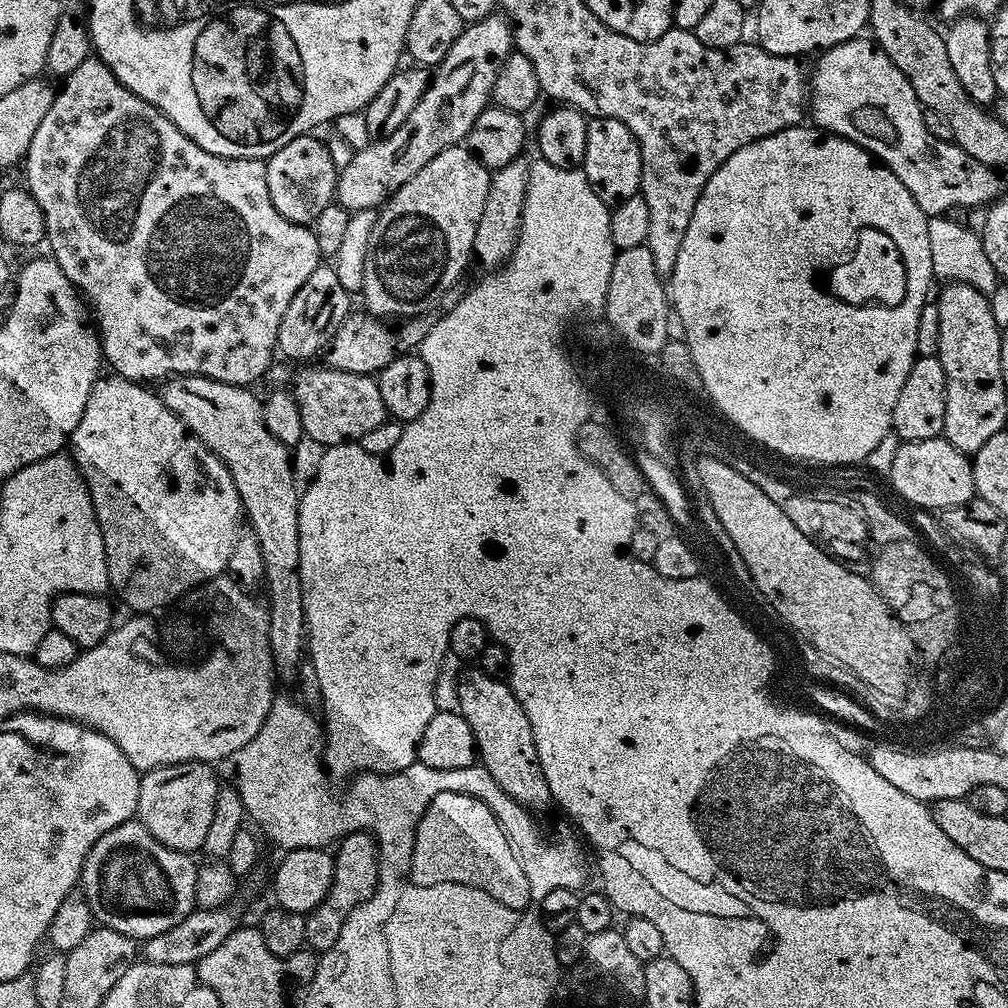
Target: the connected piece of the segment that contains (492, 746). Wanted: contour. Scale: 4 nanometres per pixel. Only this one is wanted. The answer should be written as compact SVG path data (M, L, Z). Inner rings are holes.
M479 666L465 668L468 669L456 680L456 700L460 703L460 716L474 734L479 763L490 770L490 778L494 778L506 794L514 797L529 812L541 814L553 799L546 774L542 774L538 762L538 750L526 712L503 679L486 674Z

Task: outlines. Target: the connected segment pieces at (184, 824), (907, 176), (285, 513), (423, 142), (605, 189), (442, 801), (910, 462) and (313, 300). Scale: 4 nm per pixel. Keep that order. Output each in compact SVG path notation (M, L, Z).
M187 760L181 764L162 764L159 768L151 768L141 775L136 816L140 823L146 826L146 830L150 830L154 839L175 852L196 854L203 849L206 834L210 831L210 821L214 818L214 802L218 787L212 768L211 763L203 760Z
M857 38L835 44L833 48L826 48L819 53L817 60L820 61L816 64L816 77L810 80L811 123L823 131L833 132L862 146L885 164L898 178L898 182L902 182L902 186L914 194L914 202L918 202L925 216L943 216L951 213L951 208L976 208L979 204L988 206L1000 199L1005 191L1001 173L970 158L970 154L953 144L951 139L940 134L934 135L928 129L924 121L926 109L918 94L914 94L914 86L910 86L906 74L902 74L902 70L890 62L875 40Z
M174 376L163 381L158 395L178 419L184 423L189 432L195 434L207 448L230 470L238 498L244 507L247 527L254 530L258 546L262 550L264 563L263 587L268 588L268 637L270 654L276 663L276 671L281 677L297 675L298 665L306 656L306 629L304 611L302 610L302 582L300 581L300 551L298 550L298 510L300 509L300 492L296 488L296 476L292 473L290 449L270 430L266 430L264 405L261 397L252 393L253 389L238 384L227 384L211 380L205 376Z
M493 14L467 25L458 42L454 42L454 46L446 50L446 58L442 58L442 62L435 65L428 89L422 94L422 98L418 98L418 106L414 106L406 122L402 122L402 126L398 126L394 134L371 141L364 148L353 151L348 165L345 168L343 165L339 169L335 203L351 213L367 208L379 209L403 184L410 182L410 178L414 178L414 174L418 174L418 170L422 170L422 166L426 166L426 162L430 162L434 154L442 154L442 150L455 148L461 142L467 141L468 132L474 126L474 122L478 122L478 114L482 114L485 108L489 107L498 70L504 65L504 59L511 56L513 51L512 25L503 15Z
M593 116L586 130L586 154L582 170L598 198L609 206L621 204L626 198L637 195L642 178L640 147L622 122L605 116Z
M443 792L442 794L438 794L438 798L434 798L430 802L428 812L422 814L422 818L416 827L414 850L418 850L418 856L420 856L420 850L428 850L428 842L436 842L436 844L440 844L446 850L448 864L450 862L464 862L466 864L462 868L458 866L458 868L450 868L450 870L444 866L442 868L444 874L456 874L456 872L458 874L464 874L464 878L468 882L476 884L479 889L484 889L485 892L488 892L488 896L492 896L493 899L500 900L504 904L512 905L514 909L523 911L529 907L531 901L530 886L527 885L522 868L518 866L518 861L514 858L510 842L506 838L506 834L502 830L498 818L494 818L494 814L489 812L484 807L483 802L478 798L467 796L466 794L458 794L457 792Z
M940 436L903 441L898 454L894 454L890 479L893 490L902 499L917 504L914 506L920 510L943 510L965 504L973 499L976 490L971 459Z
M321 266L314 270L314 274L310 274L310 278L306 278L306 282L302 282L302 286L298 290L298 294L294 294L294 299L290 301L290 306L286 306L286 314L282 314L282 326L278 326L278 338L276 346L285 361L304 360L300 362L308 362L311 356L316 356L327 349L328 344L334 338L334 334L338 330L338 326L342 326L342 322L350 315L350 309L353 307L353 297L346 290L342 290L342 282L338 282L338 274L335 267Z

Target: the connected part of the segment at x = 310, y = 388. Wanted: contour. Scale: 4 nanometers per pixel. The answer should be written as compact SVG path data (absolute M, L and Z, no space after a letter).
M312 366L301 367L304 369L297 376L295 373L290 391L294 402L298 402L298 414L302 414L302 430L309 441L312 439L314 443L320 444L319 446L359 442L363 436L370 434L370 430L378 430L378 426L382 426L389 419L386 406L382 402L382 394L376 385L375 375L363 376L327 366L308 367Z

